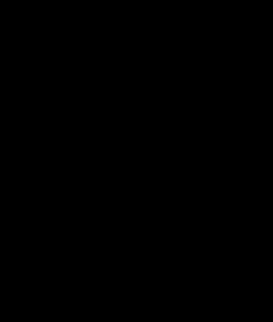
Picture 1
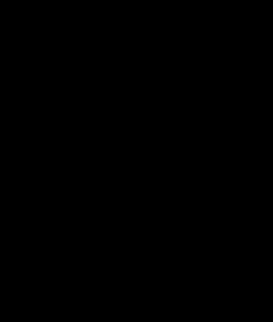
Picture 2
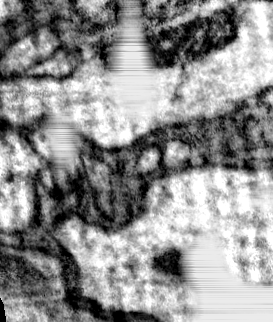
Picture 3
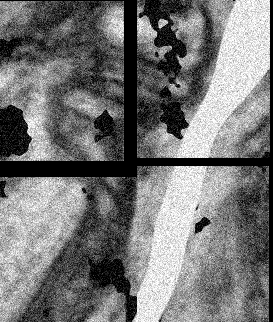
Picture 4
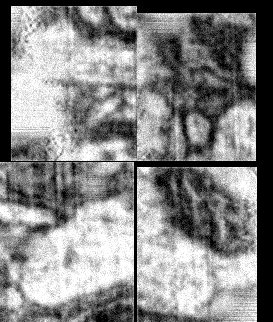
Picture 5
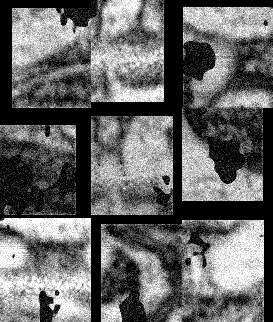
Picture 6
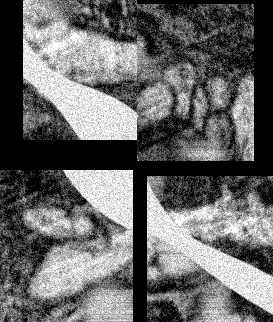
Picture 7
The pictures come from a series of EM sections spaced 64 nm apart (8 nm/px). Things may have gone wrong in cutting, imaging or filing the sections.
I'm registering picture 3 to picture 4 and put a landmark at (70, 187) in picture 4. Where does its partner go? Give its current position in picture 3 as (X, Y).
(177, 195)

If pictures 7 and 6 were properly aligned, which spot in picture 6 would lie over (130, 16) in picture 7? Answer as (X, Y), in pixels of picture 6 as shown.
(256, 144)

